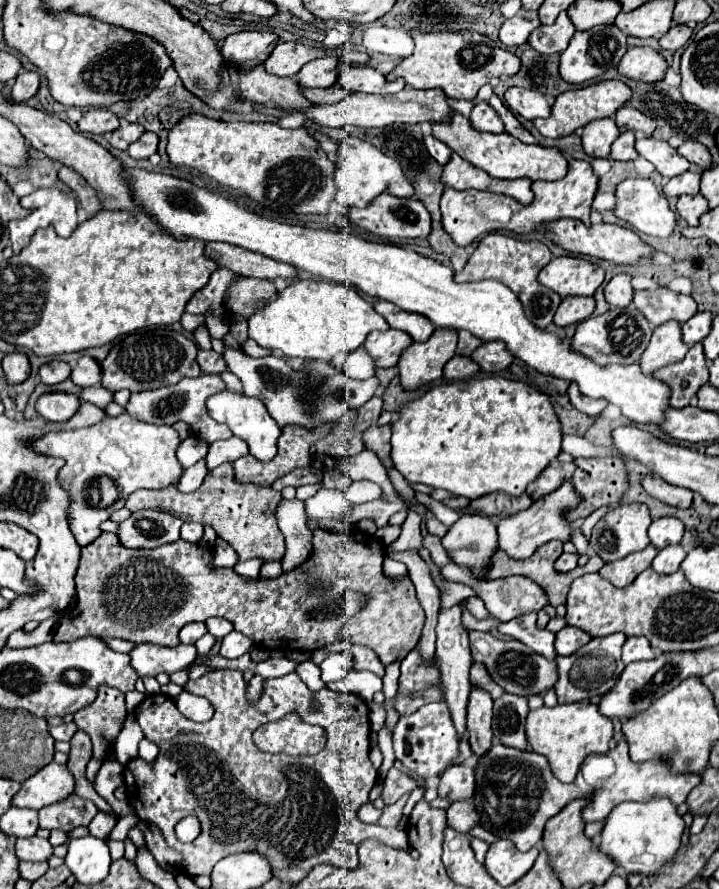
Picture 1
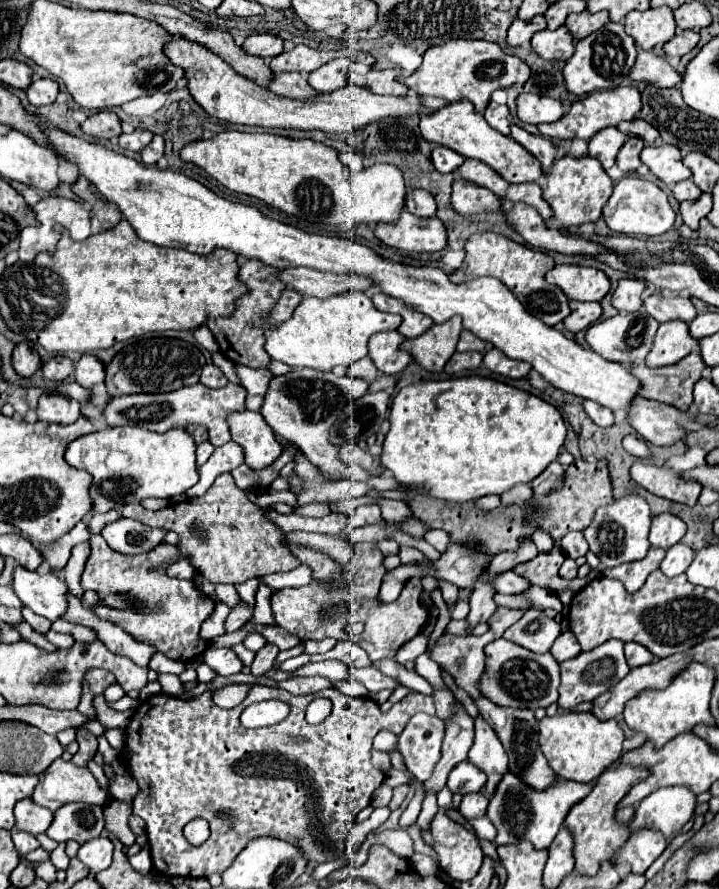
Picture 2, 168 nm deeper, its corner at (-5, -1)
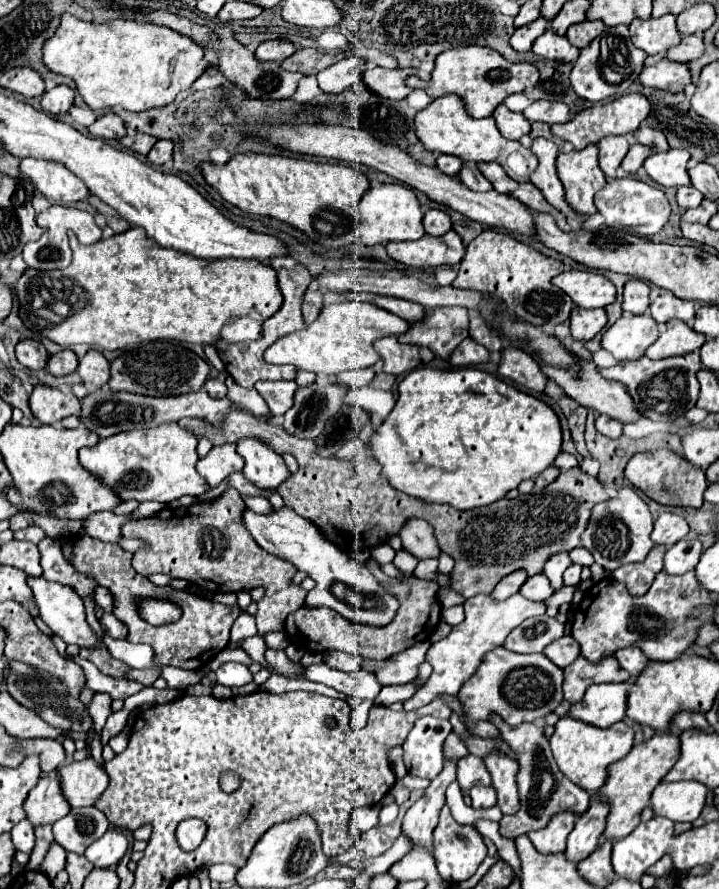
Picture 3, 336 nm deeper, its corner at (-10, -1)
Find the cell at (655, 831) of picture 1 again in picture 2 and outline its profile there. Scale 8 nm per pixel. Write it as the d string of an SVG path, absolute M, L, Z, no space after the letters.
M661 787L641 801L631 823L631 831L641 827L657 827L667 839L673 839L675 833L693 817L695 813L695 795L689 787Z

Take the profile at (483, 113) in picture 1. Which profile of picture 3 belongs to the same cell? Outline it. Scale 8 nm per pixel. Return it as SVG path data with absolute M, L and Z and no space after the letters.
M498 105L492 117L496 119L496 125L506 139L520 139L530 131L530 123L526 121L526 117L522 113L510 111L504 105Z

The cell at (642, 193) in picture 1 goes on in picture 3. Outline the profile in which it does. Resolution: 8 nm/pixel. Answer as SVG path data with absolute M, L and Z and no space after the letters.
M632 177L610 181L602 191L598 191L598 195L594 197L594 203L596 203L598 213L604 215L608 227L626 229L626 231L642 235L642 237L656 235L670 219L670 203L668 203L664 191L652 187L644 181L632 179Z

